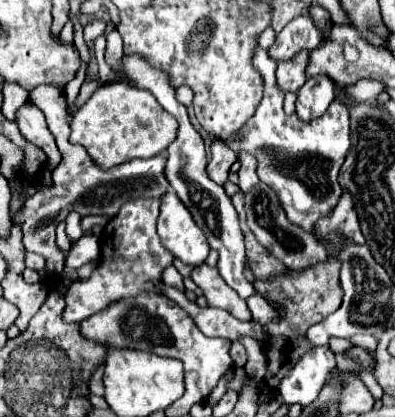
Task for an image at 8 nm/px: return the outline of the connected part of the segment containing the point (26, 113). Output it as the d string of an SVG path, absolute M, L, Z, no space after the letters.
M24 103L16 111L16 123L18 123L20 133L30 143L44 149L44 153L48 155L48 169L52 171L60 163L60 151L54 143L54 135L50 133L50 129L46 125L44 113L40 113L40 109L34 103Z

